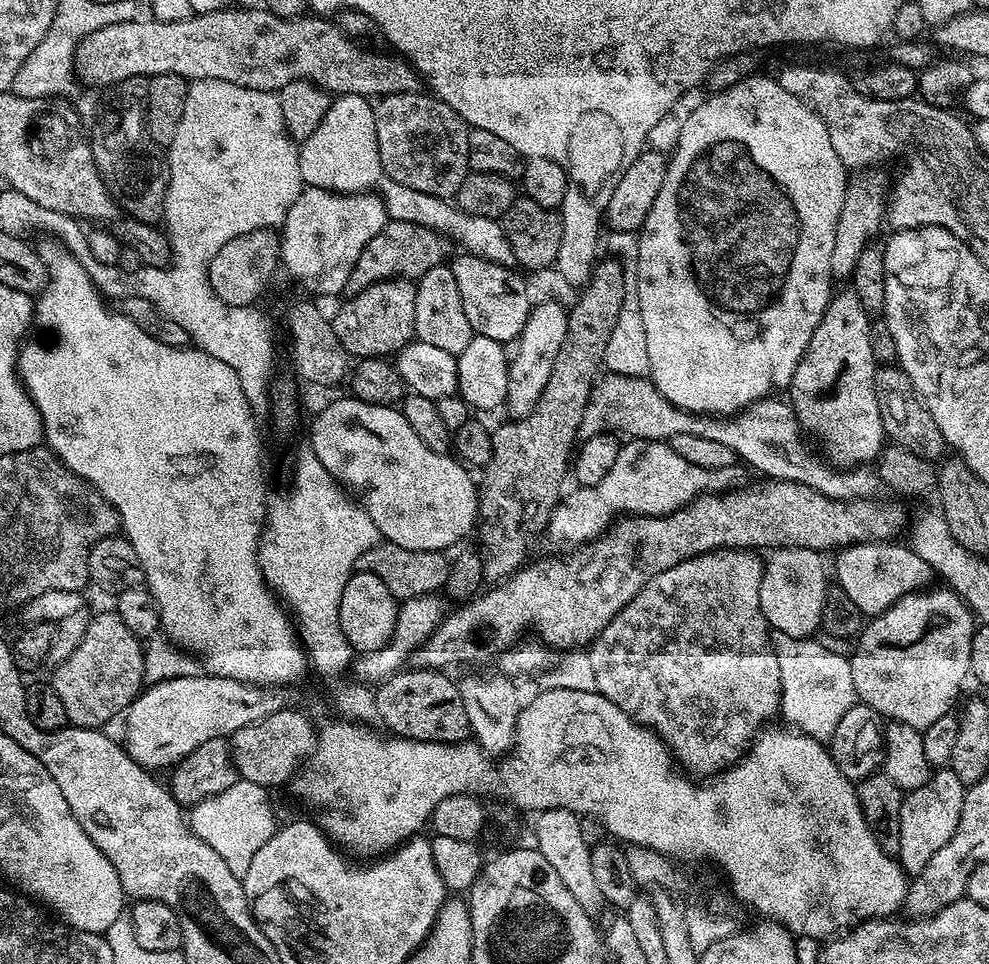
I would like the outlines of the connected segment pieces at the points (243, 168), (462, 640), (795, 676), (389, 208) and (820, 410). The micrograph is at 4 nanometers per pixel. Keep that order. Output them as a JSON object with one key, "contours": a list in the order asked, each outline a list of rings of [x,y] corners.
{"contours":[[[[194,80],[189,83],[186,94],[186,110],[182,110],[182,122],[174,134],[174,142],[167,145],[168,193],[162,217],[168,245],[172,251],[171,261],[165,268],[141,266],[128,280],[104,280],[101,288],[108,288],[108,298],[122,302],[131,296],[146,298],[166,318],[178,322],[186,330],[191,343],[201,352],[226,362],[242,386],[242,394],[257,418],[267,417],[270,412],[272,384],[272,332],[259,312],[259,307],[226,306],[222,298],[214,294],[208,277],[208,263],[218,254],[226,242],[242,234],[250,234],[259,228],[275,229],[283,225],[284,216],[294,206],[306,185],[302,171],[302,156],[288,131],[284,128],[280,97],[274,92],[250,90],[234,86],[234,82],[221,80]]],[[[771,478],[761,479],[761,484],[749,483],[747,486],[741,486],[731,489],[726,492],[710,492],[706,496],[698,496],[685,508],[679,508],[676,512],[671,512],[669,516],[634,516],[625,514],[615,522],[608,525],[608,531],[602,533],[596,540],[590,540],[586,544],[573,547],[569,556],[552,556],[549,560],[536,560],[525,563],[523,566],[516,569],[507,580],[497,583],[487,592],[481,591],[479,594],[472,597],[471,600],[461,603],[457,612],[452,611],[445,615],[444,621],[439,624],[434,630],[434,634],[430,634],[430,638],[426,638],[426,642],[422,642],[422,646],[418,646],[411,654],[410,664],[412,668],[431,668],[433,670],[447,669],[447,664],[460,664],[463,660],[472,660],[479,652],[493,652],[499,654],[507,652],[509,648],[521,643],[523,632],[528,632],[533,628],[536,631],[535,639],[539,643],[547,646],[549,649],[557,650],[580,650],[585,646],[591,645],[595,640],[596,635],[610,623],[611,620],[618,615],[624,607],[631,602],[634,594],[638,594],[638,590],[642,590],[642,586],[646,586],[646,582],[650,582],[650,578],[654,578],[658,574],[662,574],[662,570],[670,570],[670,566],[678,566],[678,562],[689,560],[692,556],[701,556],[703,552],[715,550],[717,548],[743,548],[745,550],[761,550],[760,548],[767,547],[768,550],[784,547],[806,547],[808,550],[816,551],[821,554],[831,553],[833,550],[848,548],[851,544],[874,544],[877,542],[888,542],[899,534],[904,526],[904,512],[900,508],[890,508],[880,504],[874,504],[875,501],[865,498],[863,500],[831,500],[826,498],[826,494],[818,494],[818,490],[810,490],[810,486],[802,486],[795,484],[789,480],[773,480]]],[[[780,632],[775,633],[772,649],[776,652],[780,675],[779,715],[785,716],[795,731],[805,732],[821,742],[831,741],[834,726],[838,726],[842,714],[857,703],[849,657],[831,652],[816,638],[800,639]]],[[[392,190],[396,192],[383,193],[384,209],[388,212],[389,220],[414,222],[418,226],[432,228],[436,232],[449,237],[453,245],[461,244],[465,253],[486,258],[490,262],[498,262],[507,268],[516,264],[514,250],[504,233],[504,226],[500,220],[478,218],[474,214],[465,214],[452,202],[429,202],[424,198],[414,198],[413,193],[407,190]]],[[[837,291],[828,301],[822,322],[818,322],[794,370],[786,396],[801,429],[805,433],[813,432],[848,466],[864,466],[875,461],[886,444],[882,414],[874,394],[877,367],[874,350],[870,350],[869,312],[858,302],[856,292]]]]}

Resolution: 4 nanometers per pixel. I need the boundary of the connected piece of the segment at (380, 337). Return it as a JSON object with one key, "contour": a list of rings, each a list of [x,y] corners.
{"contour":[[[383,280],[374,286],[366,286],[358,294],[347,297],[344,305],[337,310],[336,316],[331,317],[334,334],[338,334],[338,342],[348,351],[349,357],[363,358],[366,356],[378,356],[381,358],[396,354],[405,344],[416,335],[414,330],[414,302],[416,301],[416,286],[411,280]]]}

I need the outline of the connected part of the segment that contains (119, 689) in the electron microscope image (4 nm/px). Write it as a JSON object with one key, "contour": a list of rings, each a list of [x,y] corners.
{"contour":[[[115,610],[97,611],[74,654],[55,665],[56,673],[50,677],[53,690],[66,706],[69,725],[103,729],[116,715],[117,719],[145,687],[144,650],[140,637],[128,629]]]}

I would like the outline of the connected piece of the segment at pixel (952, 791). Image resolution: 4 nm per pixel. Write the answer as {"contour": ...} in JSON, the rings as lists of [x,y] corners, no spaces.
{"contour":[[[940,766],[929,775],[925,784],[918,786],[912,792],[904,793],[902,810],[898,818],[898,850],[896,856],[900,867],[909,877],[919,876],[922,870],[926,870],[926,862],[930,862],[930,858],[934,858],[934,854],[938,854],[938,850],[942,850],[942,846],[946,846],[946,842],[950,842],[950,838],[958,826],[958,818],[962,814],[965,791],[966,785],[958,778],[958,774],[954,774],[951,767]]]}

